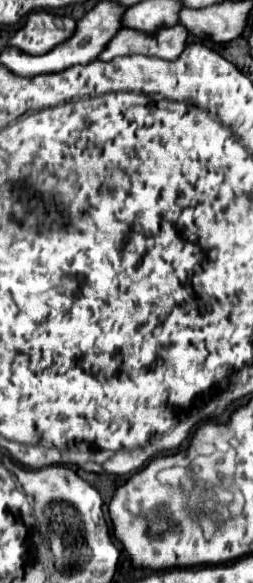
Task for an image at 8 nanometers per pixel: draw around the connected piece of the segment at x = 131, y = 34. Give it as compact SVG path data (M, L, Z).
M175 24L169 28L161 28L157 32L137 32L133 28L123 28L101 52L99 60L113 60L117 56L131 54L147 54L163 60L177 60L187 44L187 28L183 24Z

